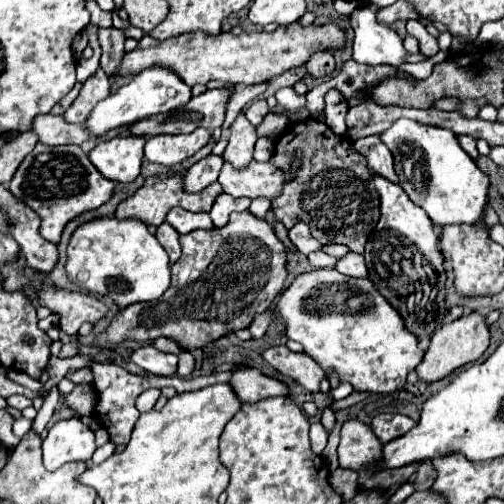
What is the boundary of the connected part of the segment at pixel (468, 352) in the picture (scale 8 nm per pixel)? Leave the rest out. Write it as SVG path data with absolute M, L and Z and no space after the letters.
M467 313L463 317L459 317L457 321L451 321L449 325L443 325L433 337L431 337L431 345L423 357L423 361L417 365L417 375L419 381L441 381L443 377L447 377L449 373L453 373L455 369L477 361L485 349L489 347L489 327L485 325L485 317L479 313Z

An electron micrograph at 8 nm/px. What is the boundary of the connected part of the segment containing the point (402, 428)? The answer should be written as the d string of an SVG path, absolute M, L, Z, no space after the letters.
M377 413L371 421L373 433L377 435L377 439L381 443L387 443L395 437L405 435L411 427L415 427L415 421L407 415L399 415L399 413Z

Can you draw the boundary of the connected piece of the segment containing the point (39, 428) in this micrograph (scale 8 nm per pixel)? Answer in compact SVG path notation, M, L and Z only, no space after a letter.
M55 386L51 389L48 397L44 400L41 409L37 412L36 417L33 420L33 428L35 432L40 435L45 429L47 423L51 419L56 404L59 400L58 388Z

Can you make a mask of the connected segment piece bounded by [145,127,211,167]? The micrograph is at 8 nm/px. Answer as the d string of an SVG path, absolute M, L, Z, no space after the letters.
M201 127L199 131L183 135L155 135L145 145L145 157L153 163L173 167L197 153L209 141L209 137L209 131Z

